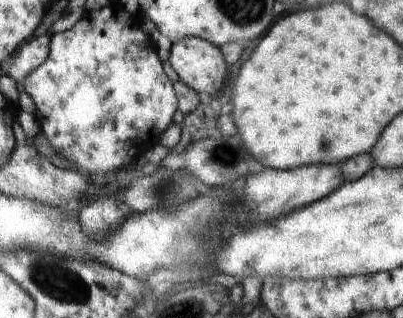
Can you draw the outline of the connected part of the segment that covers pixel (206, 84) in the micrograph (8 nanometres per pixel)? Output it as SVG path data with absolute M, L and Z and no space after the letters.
M183 37L172 44L168 61L179 80L198 94L220 96L227 73L221 49L209 41Z

